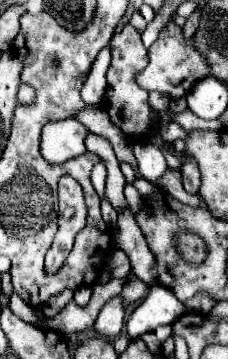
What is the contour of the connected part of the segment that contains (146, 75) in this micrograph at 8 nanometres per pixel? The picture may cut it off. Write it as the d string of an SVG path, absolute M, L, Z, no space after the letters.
M170 23L160 33L156 43L152 43L152 47L148 49L148 57L150 57L148 67L144 71L136 73L136 83L146 91L160 91L160 93L168 95L170 99L178 99L178 97L186 95L198 79L206 77L206 61L194 49L192 41L188 41L188 43L182 41L182 29L176 27L174 23Z

